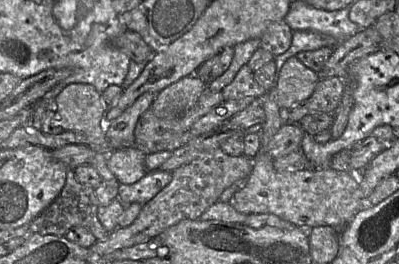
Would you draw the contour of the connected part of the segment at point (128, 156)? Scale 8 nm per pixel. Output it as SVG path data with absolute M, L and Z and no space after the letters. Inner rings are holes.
M136 147L116 149L107 160L109 170L121 184L133 184L143 178L147 171L146 154Z

